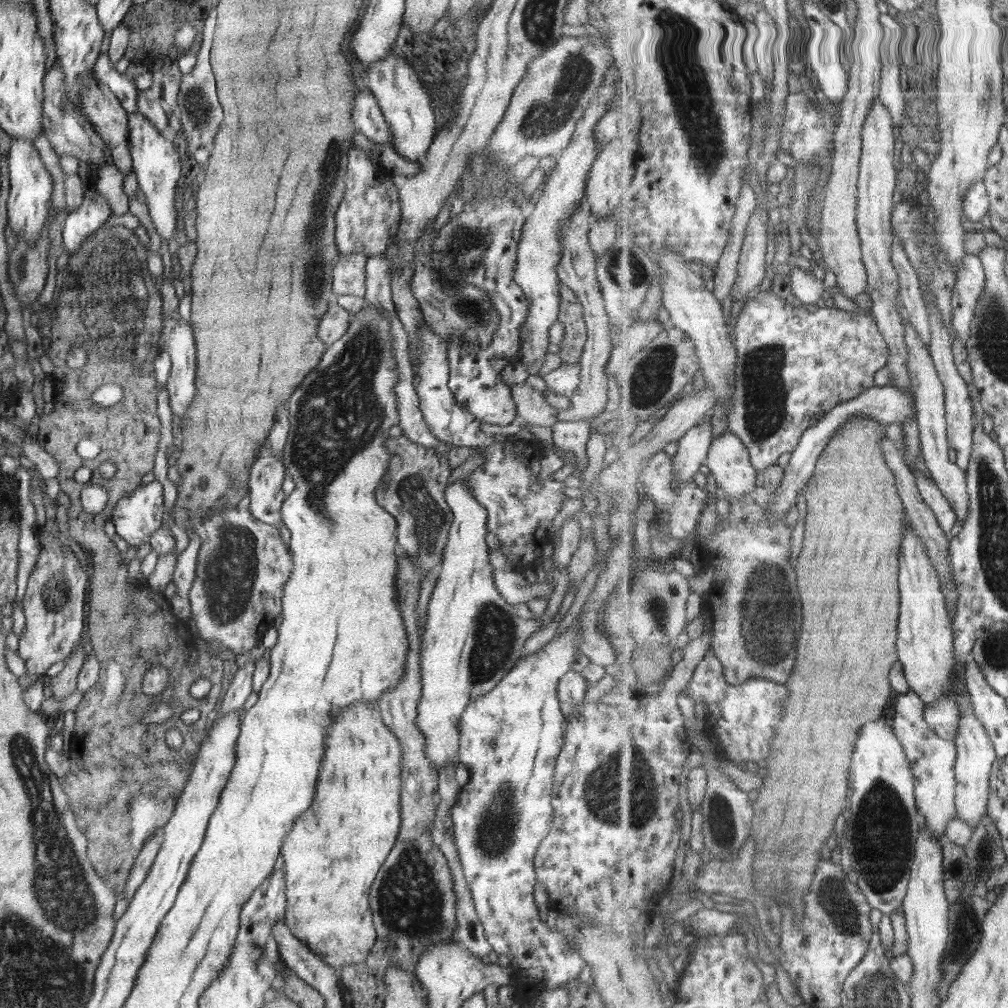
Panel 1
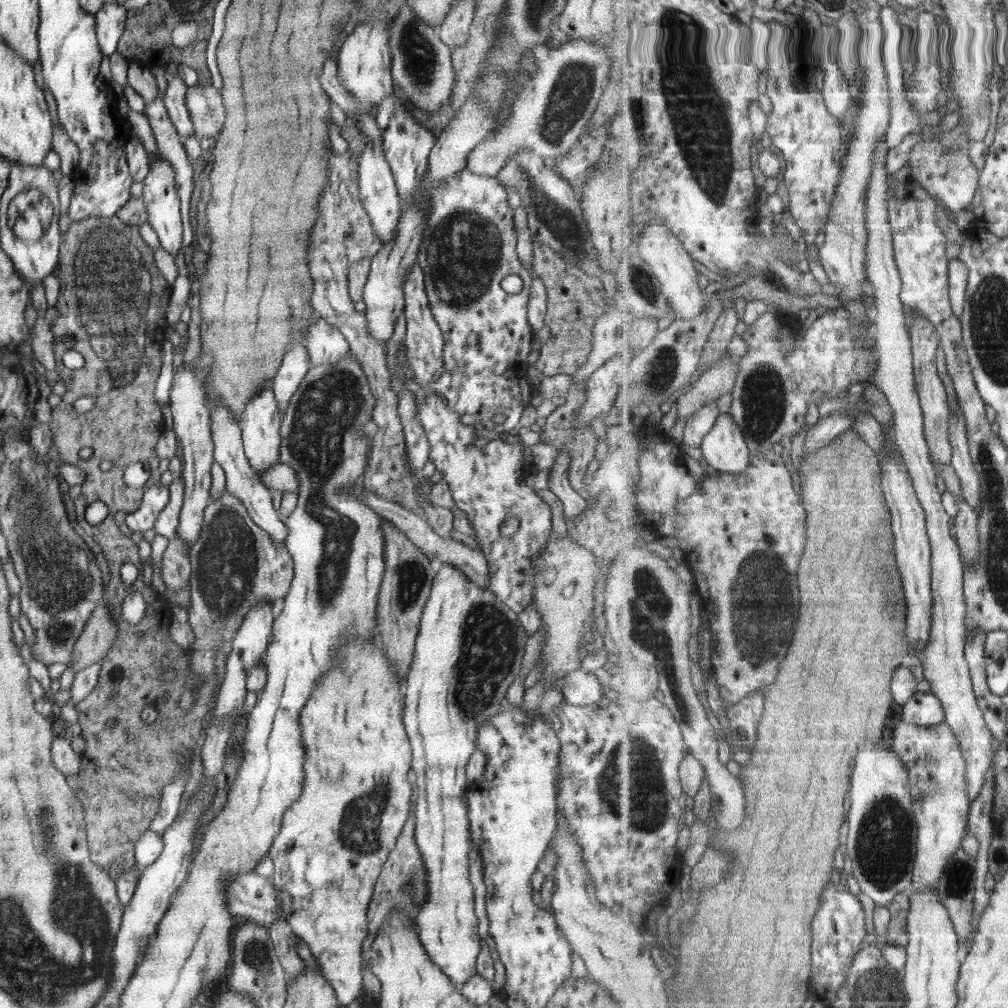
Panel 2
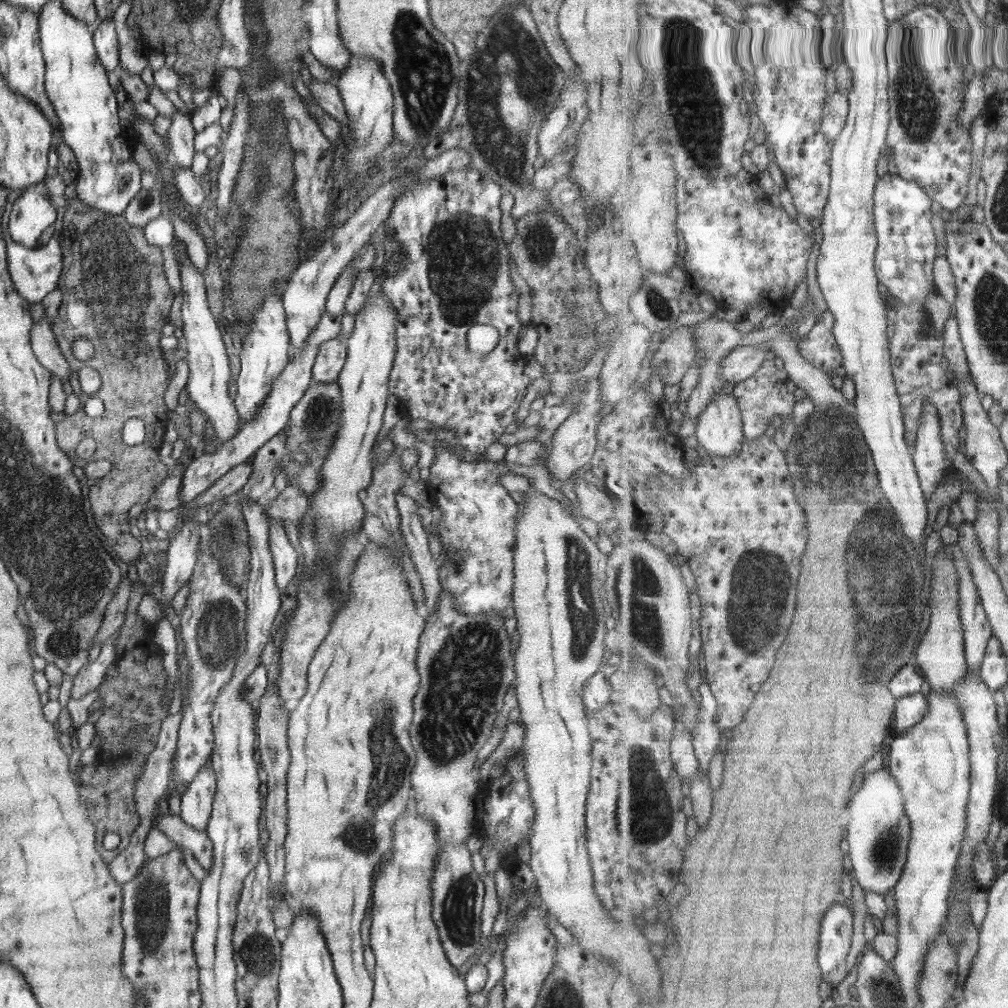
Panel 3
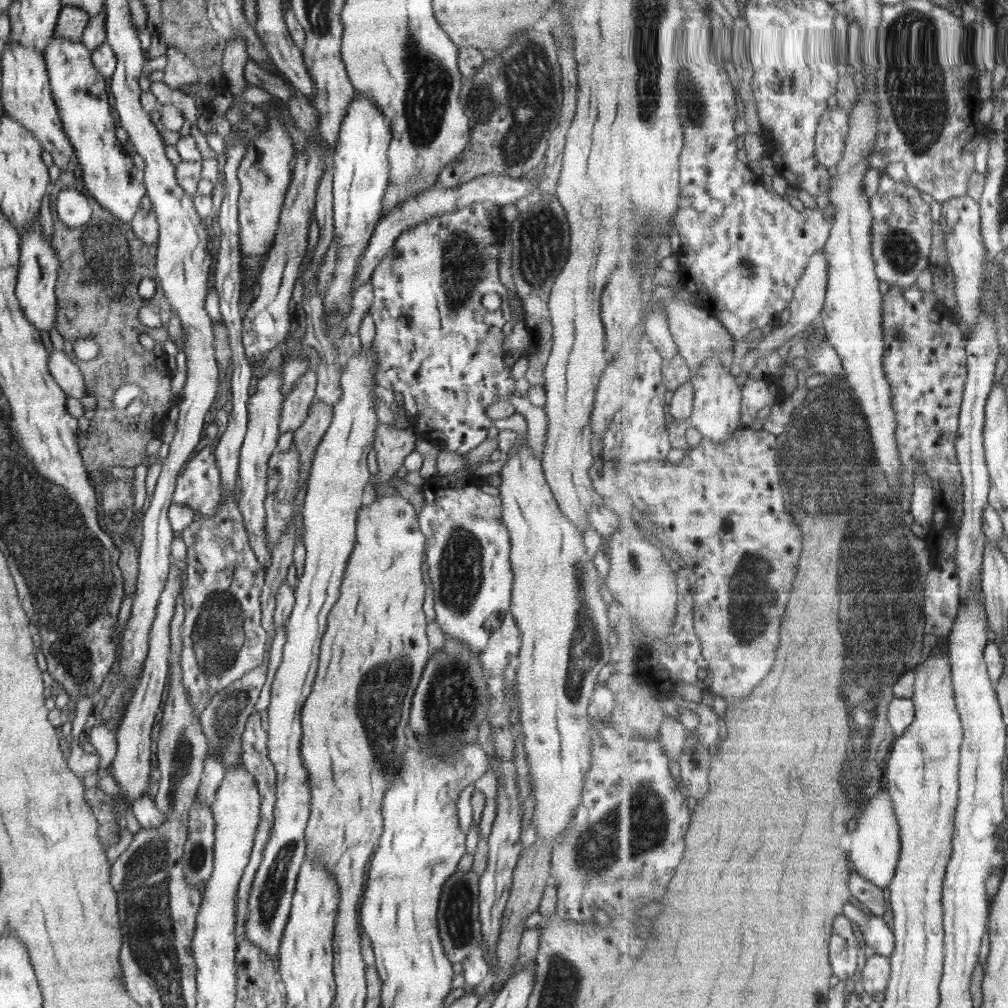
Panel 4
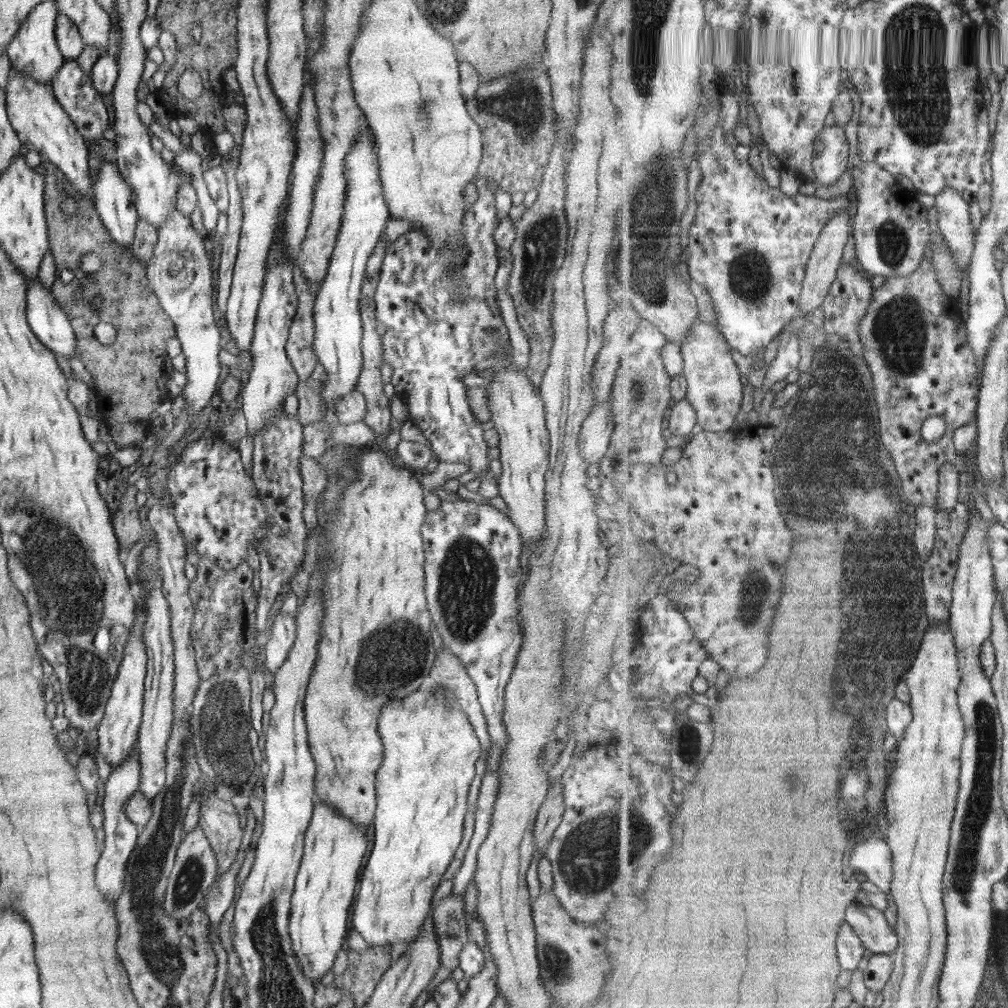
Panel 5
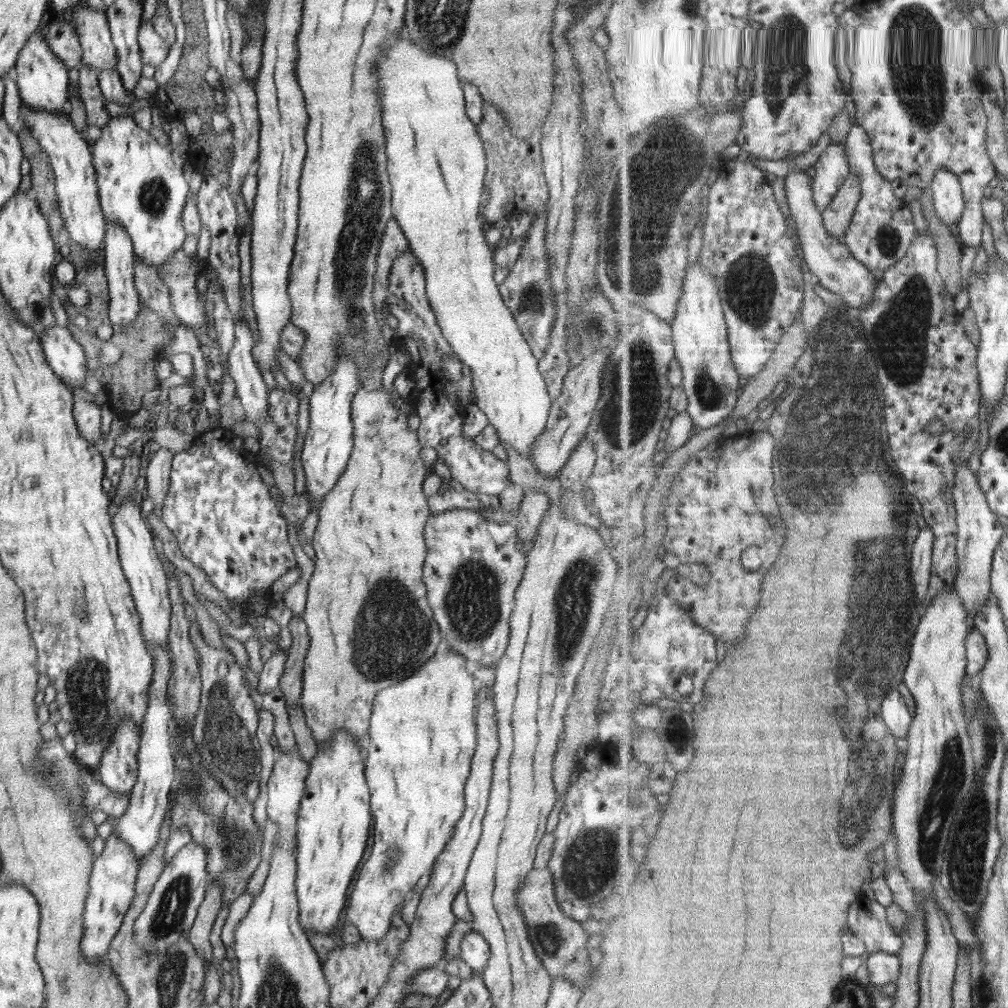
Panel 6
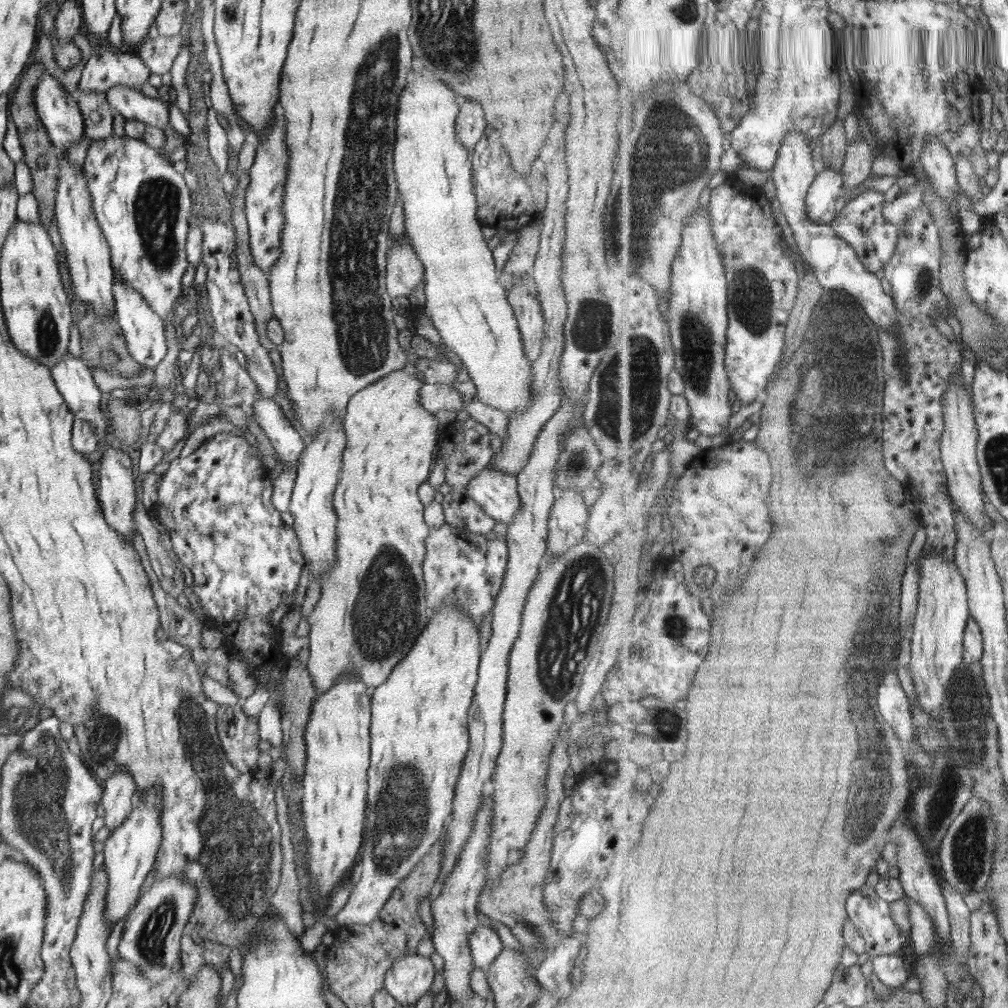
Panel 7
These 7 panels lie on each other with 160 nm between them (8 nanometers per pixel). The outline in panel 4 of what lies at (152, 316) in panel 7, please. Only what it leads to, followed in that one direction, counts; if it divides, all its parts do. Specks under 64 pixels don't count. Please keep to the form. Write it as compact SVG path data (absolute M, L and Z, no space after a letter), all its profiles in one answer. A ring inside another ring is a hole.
M52 36L43 60L46 64L52 97L58 107L63 129L74 147L74 155L76 155L83 172L81 179L83 191L88 196L92 196L101 207L110 211L112 215L116 215L118 219L125 223L130 222L138 210L142 197L146 195L146 187L142 183L140 170L136 169L133 159L123 151L124 146L116 137L116 120L110 111L106 80L96 72L96 67L92 64L91 52L88 52L88 48L82 44L82 41L68 42L58 36Z

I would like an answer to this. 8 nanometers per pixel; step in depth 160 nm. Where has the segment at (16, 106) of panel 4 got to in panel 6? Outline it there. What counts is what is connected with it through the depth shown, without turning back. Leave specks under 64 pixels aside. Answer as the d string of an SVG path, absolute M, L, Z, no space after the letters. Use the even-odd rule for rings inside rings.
M22 103L19 117L21 122L25 122L29 126L31 135L49 157L55 172L55 191L59 211L71 240L85 248L85 256L94 258L98 250L104 250L103 240L107 224L98 196L97 178L95 168L92 166L91 144L87 143L76 131L66 113L39 111Z

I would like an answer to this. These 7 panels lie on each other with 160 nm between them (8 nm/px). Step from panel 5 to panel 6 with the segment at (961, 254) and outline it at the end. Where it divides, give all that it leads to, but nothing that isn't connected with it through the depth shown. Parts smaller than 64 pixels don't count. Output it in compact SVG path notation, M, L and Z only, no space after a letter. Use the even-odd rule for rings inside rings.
M945 168L938 173L933 184L937 213L948 223L962 225L969 210L961 176Z

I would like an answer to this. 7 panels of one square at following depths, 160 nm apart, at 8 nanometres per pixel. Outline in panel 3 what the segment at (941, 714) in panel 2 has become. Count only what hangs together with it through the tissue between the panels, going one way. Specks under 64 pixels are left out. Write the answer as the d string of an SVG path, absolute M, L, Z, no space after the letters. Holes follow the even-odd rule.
M918 693L899 698L895 724L898 733L914 728L926 720L930 711L931 698L926 694Z

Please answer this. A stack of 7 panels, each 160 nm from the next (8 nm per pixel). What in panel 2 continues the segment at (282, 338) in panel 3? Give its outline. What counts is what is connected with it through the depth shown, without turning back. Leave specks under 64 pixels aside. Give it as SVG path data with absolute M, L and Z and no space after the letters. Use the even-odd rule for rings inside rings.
M271 380L261 388L259 394L255 394L251 400L247 401L240 424L245 455L255 472L256 470L267 470L267 468L280 461L281 421L282 416L280 416L279 408L274 398Z

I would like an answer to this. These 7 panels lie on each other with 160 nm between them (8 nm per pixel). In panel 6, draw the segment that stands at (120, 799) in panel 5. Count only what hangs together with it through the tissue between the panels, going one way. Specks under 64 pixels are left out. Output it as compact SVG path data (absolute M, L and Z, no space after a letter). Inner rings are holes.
M113 830L105 840L103 852L95 857L89 878L90 890L84 911L81 953L91 963L107 956L110 943L118 932L135 893L137 865L133 848L125 840L119 839L118 833Z

